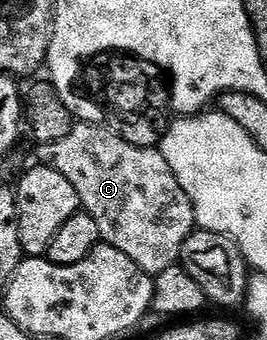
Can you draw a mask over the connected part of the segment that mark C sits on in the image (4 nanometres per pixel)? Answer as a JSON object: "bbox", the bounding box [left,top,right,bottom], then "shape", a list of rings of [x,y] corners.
{"bbox":[38,123,197,278],"shape":[[[72,123],[69,134],[65,134],[65,138],[61,138],[52,144],[42,145],[38,149],[38,159],[42,163],[51,165],[53,170],[57,170],[57,174],[62,174],[73,185],[73,190],[77,190],[77,198],[79,199],[82,211],[87,212],[89,218],[93,218],[93,222],[97,222],[97,230],[99,231],[99,238],[102,243],[121,250],[121,254],[133,258],[133,262],[137,262],[137,266],[141,266],[141,270],[145,270],[153,278],[157,277],[161,274],[161,270],[169,270],[178,265],[181,246],[185,246],[185,238],[189,238],[189,234],[196,231],[197,225],[195,223],[195,207],[193,206],[193,202],[189,198],[189,194],[185,194],[185,190],[181,190],[181,182],[177,182],[177,174],[173,174],[173,170],[169,170],[169,162],[164,158],[162,151],[158,147],[142,148],[141,146],[133,146],[133,142],[125,142],[125,138],[121,138],[119,133],[110,127],[104,126],[102,128],[101,125],[95,123]]]}

